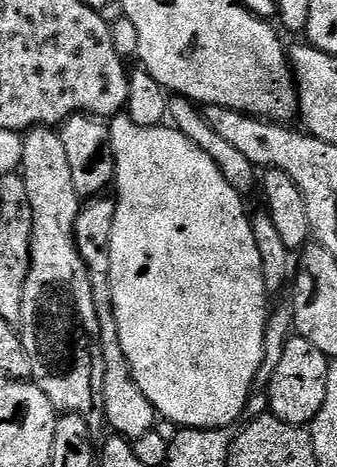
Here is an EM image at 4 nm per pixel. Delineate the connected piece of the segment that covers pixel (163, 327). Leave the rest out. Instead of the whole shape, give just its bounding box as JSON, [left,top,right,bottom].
[110,118,267,429]

